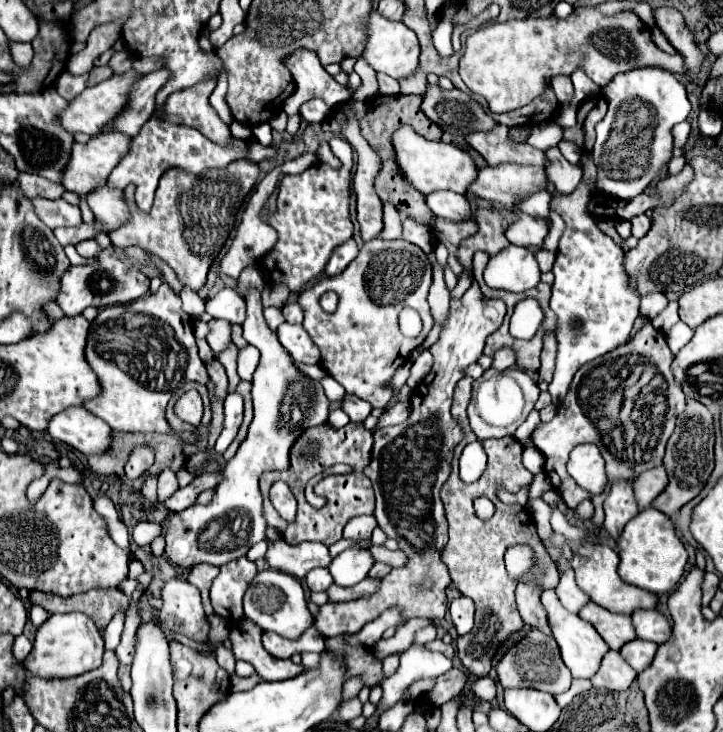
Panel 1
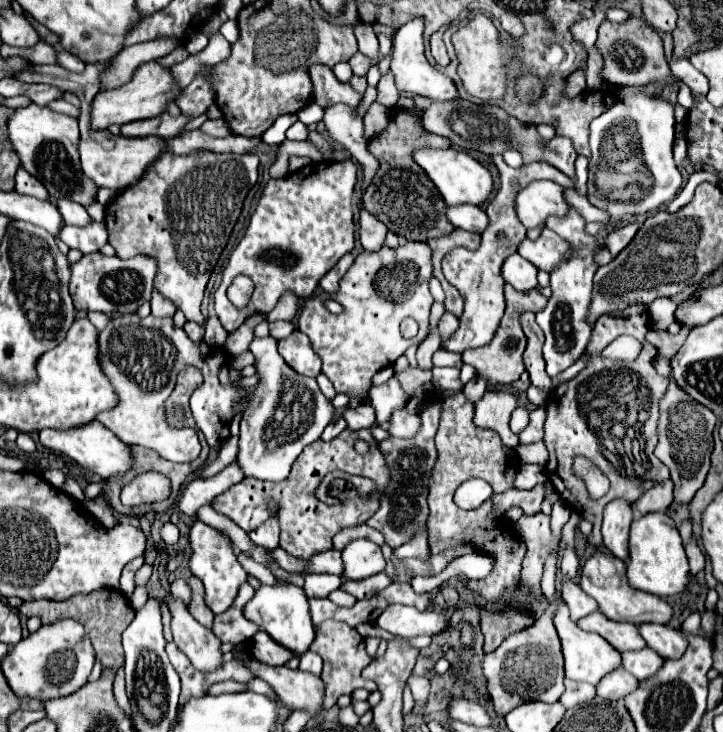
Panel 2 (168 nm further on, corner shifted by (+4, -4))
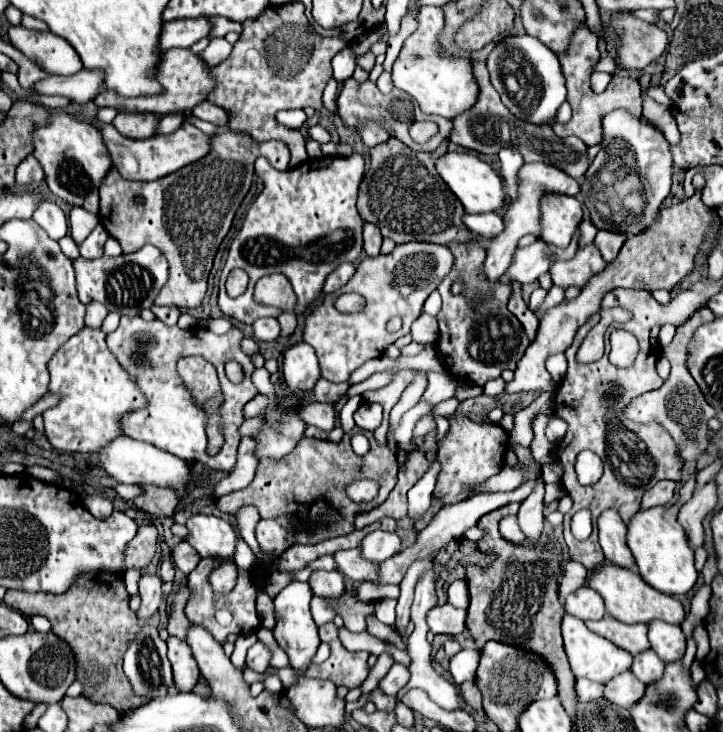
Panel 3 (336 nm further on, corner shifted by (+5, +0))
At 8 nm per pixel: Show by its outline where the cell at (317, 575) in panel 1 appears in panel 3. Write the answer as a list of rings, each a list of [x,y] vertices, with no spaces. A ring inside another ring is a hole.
[[[313,571],[309,585],[317,597],[341,597],[345,591],[339,571]]]

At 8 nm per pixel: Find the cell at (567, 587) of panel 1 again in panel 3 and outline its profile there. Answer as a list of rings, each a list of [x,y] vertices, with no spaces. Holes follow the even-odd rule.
[[[581,587],[579,591],[567,595],[565,599],[565,611],[573,617],[579,617],[583,621],[587,619],[603,619],[605,617],[605,605],[603,605],[603,597],[593,591],[591,587]]]

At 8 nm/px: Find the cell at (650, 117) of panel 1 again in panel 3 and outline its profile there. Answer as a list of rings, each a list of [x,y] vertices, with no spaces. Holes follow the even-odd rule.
[[[619,109],[603,119],[603,149],[593,159],[581,185],[589,219],[597,229],[639,235],[659,219],[659,207],[671,191],[673,159],[661,131]]]

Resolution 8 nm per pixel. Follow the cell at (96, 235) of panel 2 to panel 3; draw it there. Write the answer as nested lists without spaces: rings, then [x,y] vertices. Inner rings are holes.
[[[99,223],[99,225],[91,231],[91,235],[79,245],[81,257],[83,257],[83,259],[97,259],[97,257],[101,257],[101,255],[103,255],[103,245],[105,245],[107,237],[109,237],[109,235],[107,235],[105,227]]]

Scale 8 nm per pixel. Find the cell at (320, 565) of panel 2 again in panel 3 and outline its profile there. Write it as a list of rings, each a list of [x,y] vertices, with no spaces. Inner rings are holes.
[[[359,547],[357,549],[347,549],[347,551],[337,551],[335,561],[337,561],[337,569],[353,581],[371,581],[373,583],[379,577],[377,565],[367,561],[361,555]]]

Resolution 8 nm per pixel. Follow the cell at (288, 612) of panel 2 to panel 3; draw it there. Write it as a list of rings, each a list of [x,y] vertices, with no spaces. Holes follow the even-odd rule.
[[[289,583],[277,597],[275,597],[275,611],[277,611],[277,625],[273,629],[273,635],[279,643],[279,647],[289,655],[289,663],[297,671],[305,671],[311,665],[311,659],[319,647],[319,635],[317,625],[311,619],[309,613],[309,601],[313,593],[307,583]]]

